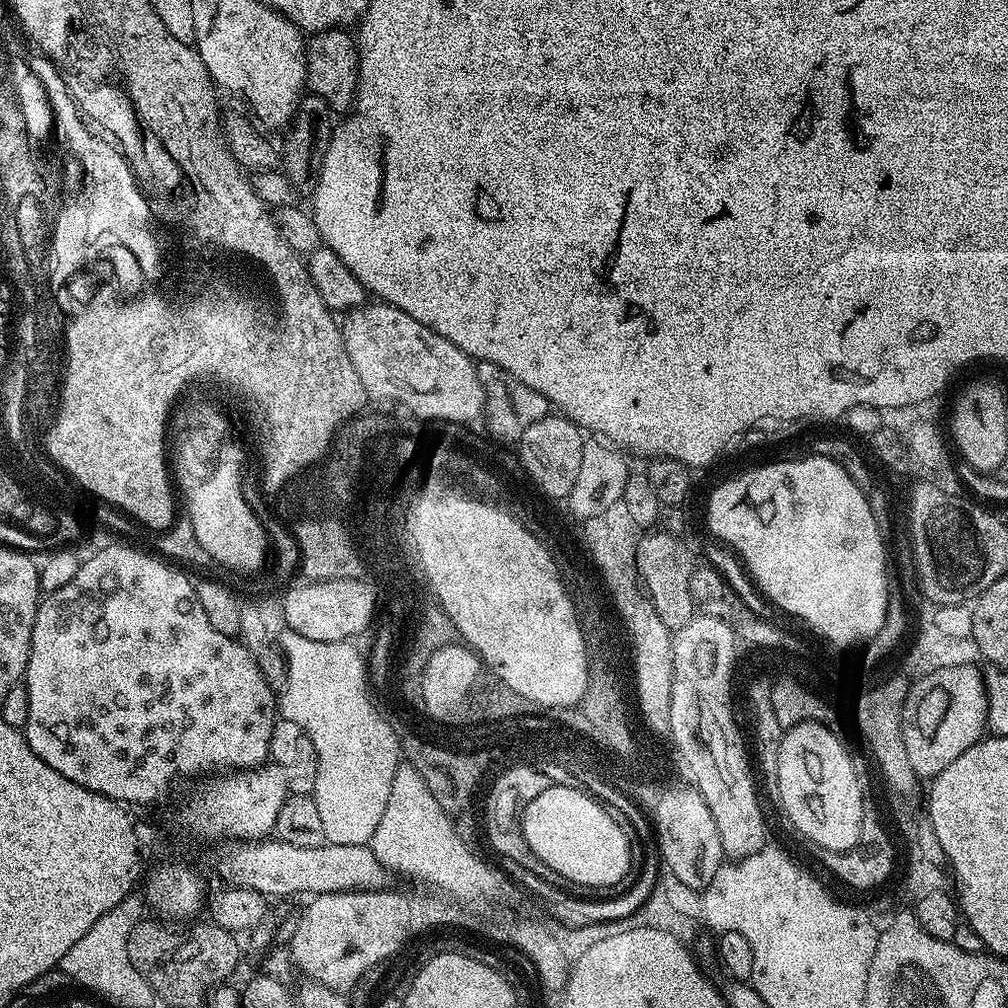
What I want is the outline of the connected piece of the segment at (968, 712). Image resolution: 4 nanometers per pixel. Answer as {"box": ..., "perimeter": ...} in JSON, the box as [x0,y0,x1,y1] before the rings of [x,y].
{"box":[902,664,988,778],"perimeter":[[[971,664],[956,665],[953,668],[939,669],[928,676],[921,676],[908,689],[908,697],[904,703],[904,713],[902,714],[902,734],[904,745],[906,746],[906,758],[910,758],[910,766],[916,772],[917,777],[934,778],[938,774],[942,774],[942,770],[946,770],[946,766],[950,766],[950,762],[954,762],[954,758],[959,758],[961,754],[966,754],[966,750],[970,750],[970,746],[974,746],[985,735],[988,727],[988,694],[984,689],[984,677],[979,667]]]}

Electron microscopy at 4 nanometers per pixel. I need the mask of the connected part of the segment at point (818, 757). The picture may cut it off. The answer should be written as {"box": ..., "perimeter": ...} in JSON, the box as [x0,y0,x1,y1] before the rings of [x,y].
{"box":[774,720,866,852],"perimeter":[[[803,720],[781,735],[774,763],[777,774],[774,796],[780,800],[789,822],[797,828],[795,831],[826,850],[838,852],[848,851],[858,842],[866,797],[856,764],[844,749],[844,742],[827,724]]]}

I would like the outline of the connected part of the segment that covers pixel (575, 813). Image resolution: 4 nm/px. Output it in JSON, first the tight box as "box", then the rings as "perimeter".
{"box":[520,785,633,886],"perimeter":[[[554,785],[542,790],[533,798],[520,817],[520,827],[530,850],[550,870],[554,870],[568,884],[582,886],[610,886],[625,879],[633,871],[632,848],[628,845],[628,836],[623,832],[621,821],[600,800],[593,798],[585,791],[577,788],[567,788],[564,785]]]}

